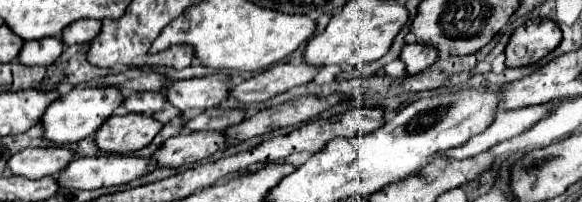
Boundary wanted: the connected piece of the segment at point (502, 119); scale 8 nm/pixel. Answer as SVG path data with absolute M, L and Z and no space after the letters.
M550 103L522 107L522 109L514 109L514 111L498 111L494 121L490 123L490 127L484 133L476 135L474 139L466 141L464 145L444 151L440 155L452 157L452 159L468 159L478 153L484 153L490 147L494 147L496 143L502 143L504 139L512 139L514 135L528 131L532 125L536 125L540 119L544 119L548 115L548 109L550 109Z

